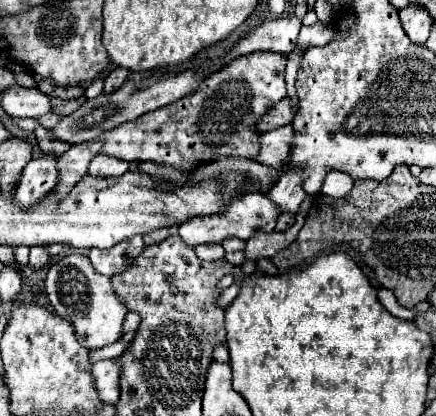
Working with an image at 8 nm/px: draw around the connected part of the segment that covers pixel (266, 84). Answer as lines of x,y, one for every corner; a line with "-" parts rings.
257,51
237,57
225,69
209,75
195,93
177,103
149,111
135,121
101,133
93,141
71,145
71,149
59,157
59,183
53,191
65,195
67,189
87,175
89,159
99,153
123,161
153,161
183,171
193,171
201,163
205,165
221,157
255,159
261,151
261,133
255,129
255,123
287,95
285,65
287,57
281,53

